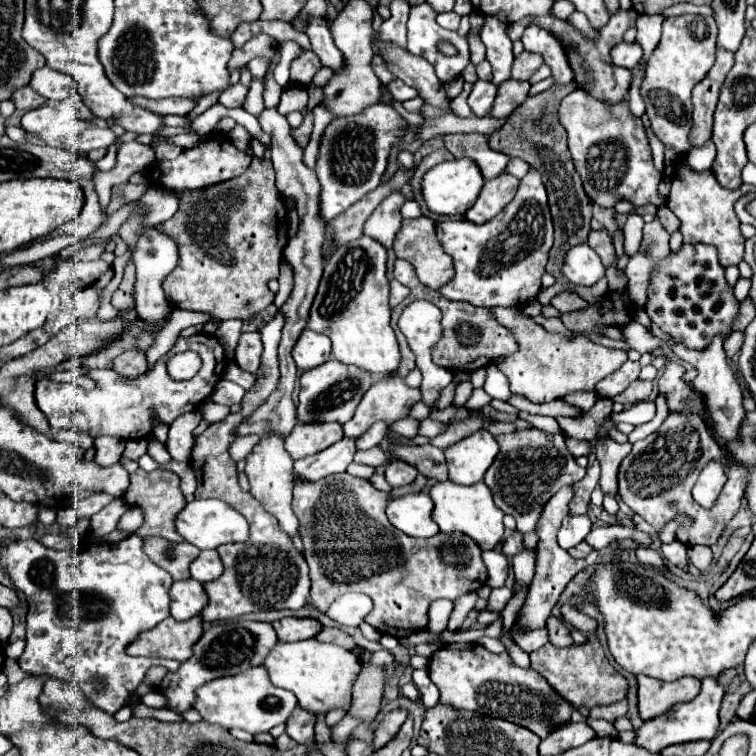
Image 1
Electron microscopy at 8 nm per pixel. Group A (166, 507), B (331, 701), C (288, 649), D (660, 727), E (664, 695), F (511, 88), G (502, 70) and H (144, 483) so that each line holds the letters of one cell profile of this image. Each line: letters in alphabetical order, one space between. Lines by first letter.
A H
B C
D
E
F
G

